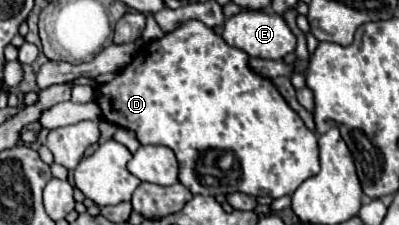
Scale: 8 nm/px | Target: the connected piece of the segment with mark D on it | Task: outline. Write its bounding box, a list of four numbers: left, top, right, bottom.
[97,19,319,197]

